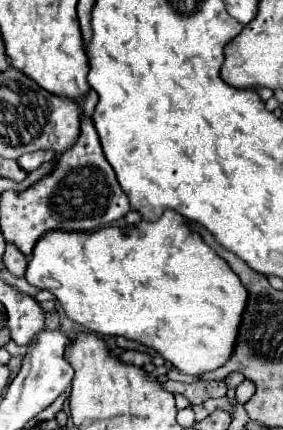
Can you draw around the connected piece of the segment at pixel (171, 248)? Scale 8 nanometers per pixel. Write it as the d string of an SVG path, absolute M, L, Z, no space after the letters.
M171 209L155 223L137 223L137 231L105 227L93 233L47 233L33 249L25 279L37 289L51 291L63 305L67 317L87 331L139 341L157 351L177 371L193 377L201 377L229 361L249 297L249 291L227 261L219 257L197 231L191 231L183 215Z

